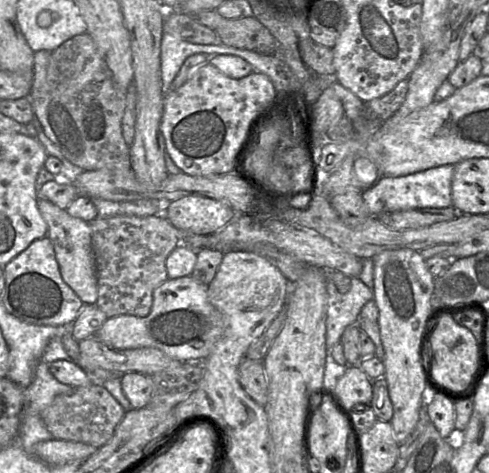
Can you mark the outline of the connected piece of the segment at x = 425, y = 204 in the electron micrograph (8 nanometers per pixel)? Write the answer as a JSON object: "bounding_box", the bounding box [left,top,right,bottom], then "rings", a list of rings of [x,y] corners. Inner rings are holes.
{"bounding_box":[362,165,454,217],"rings":[[[441,165],[405,176],[381,176],[370,188],[362,191],[363,201],[369,215],[377,217],[385,212],[421,208],[448,208],[452,204],[451,180],[454,165]]]}

